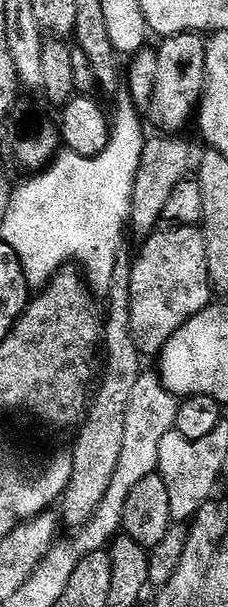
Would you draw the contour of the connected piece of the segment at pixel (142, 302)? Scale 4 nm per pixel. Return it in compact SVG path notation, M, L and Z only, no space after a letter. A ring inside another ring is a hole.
M198 226L162 228L149 235L130 268L132 336L143 355L161 355L178 329L211 305L206 238Z

